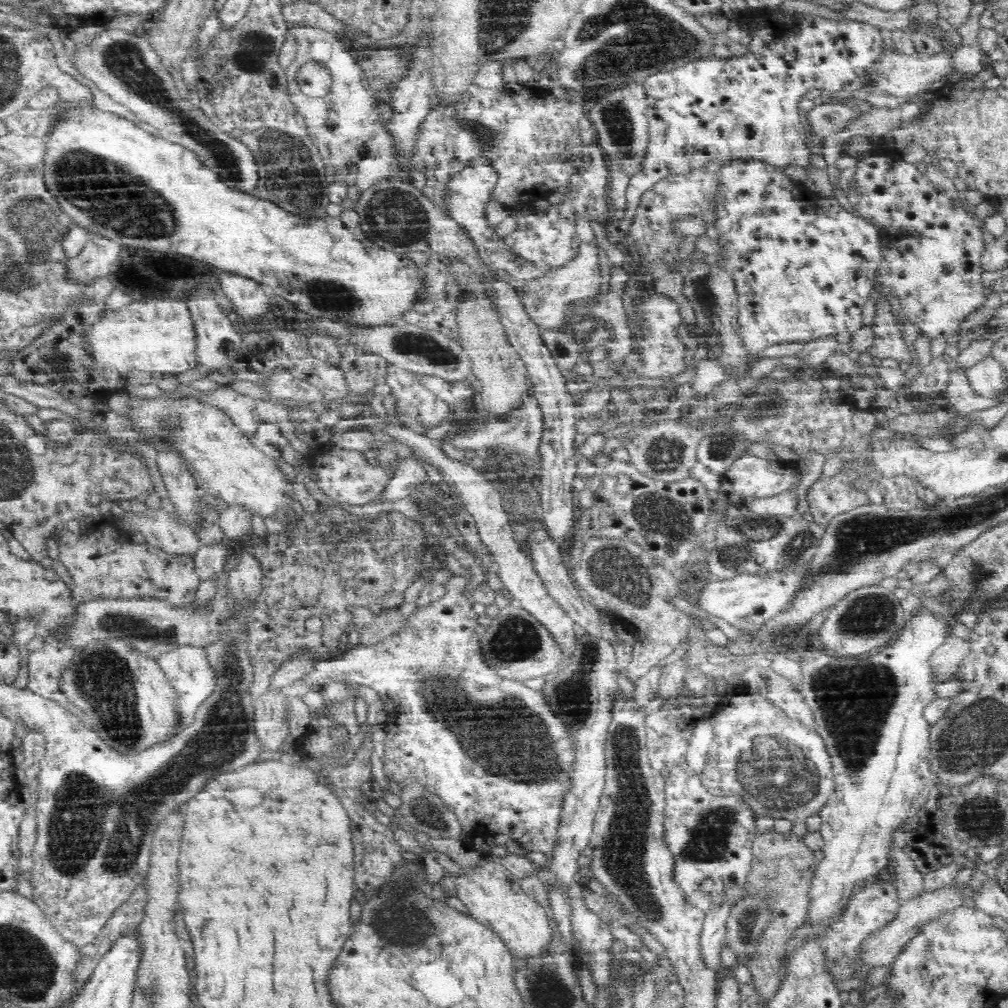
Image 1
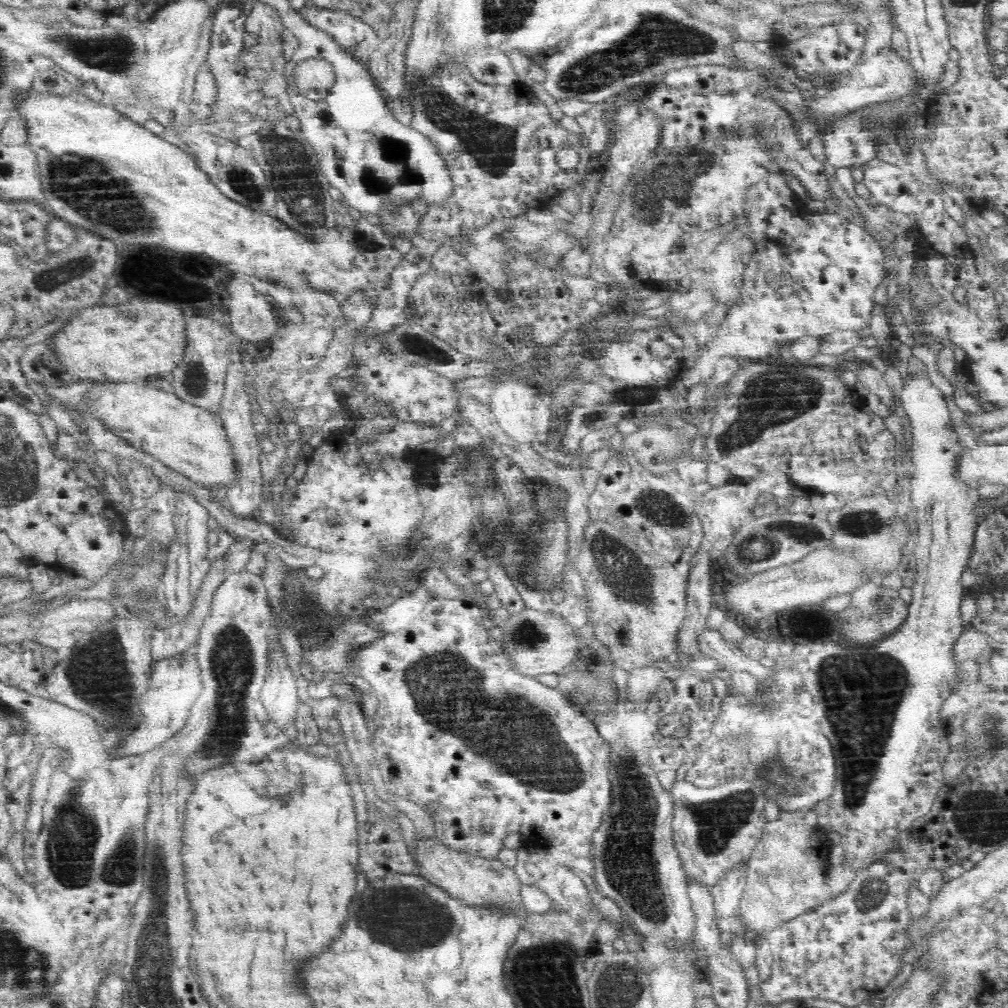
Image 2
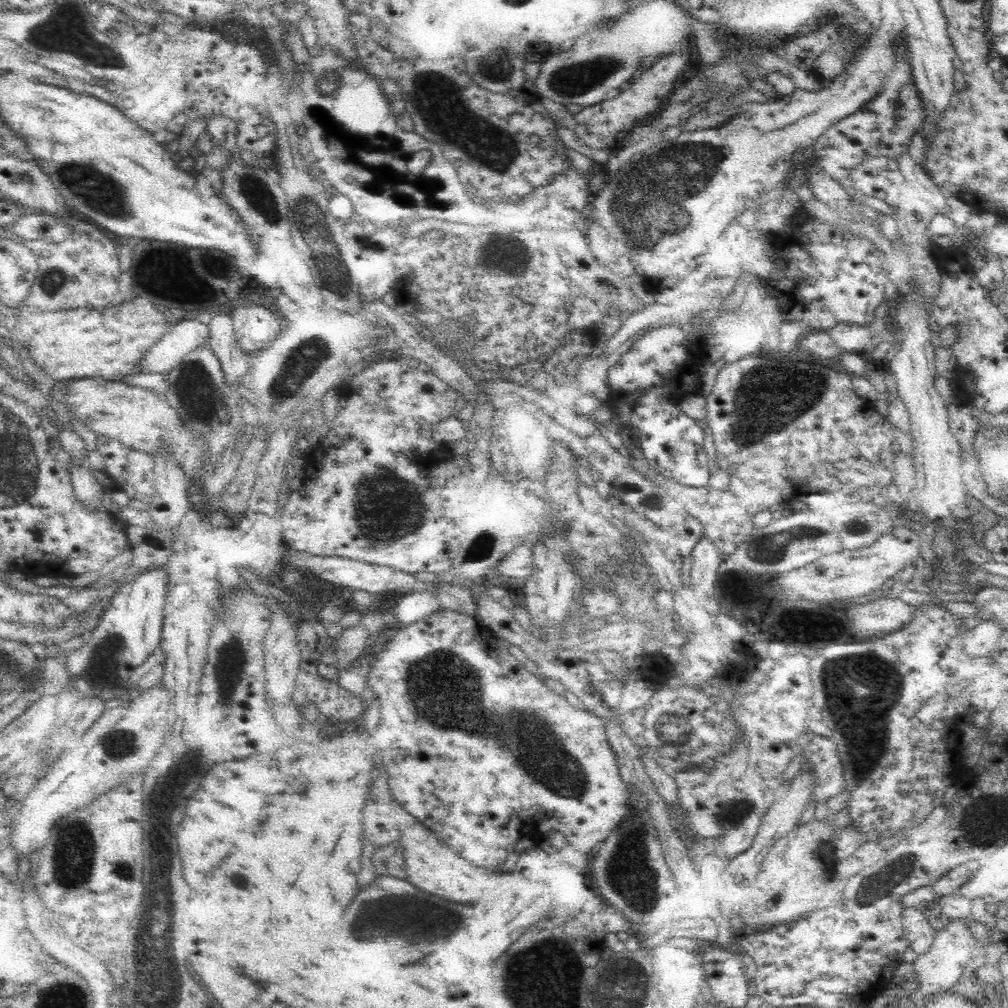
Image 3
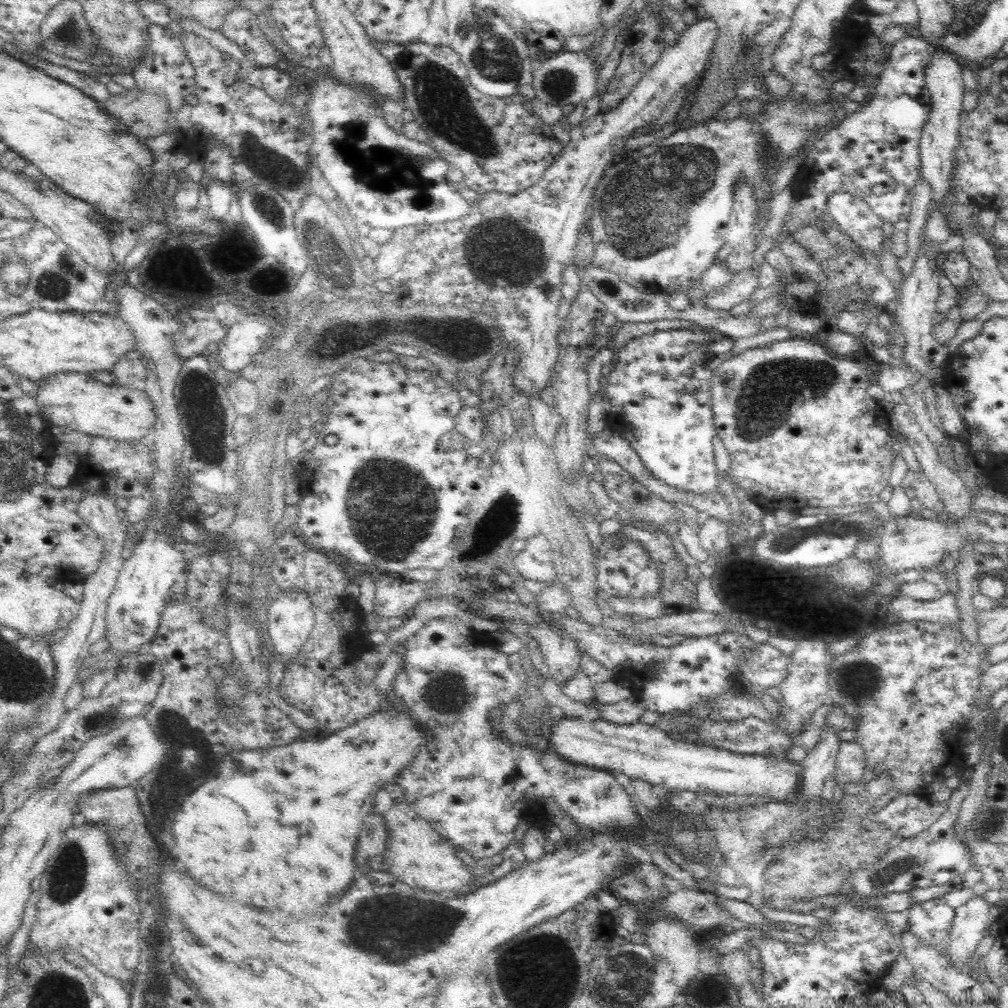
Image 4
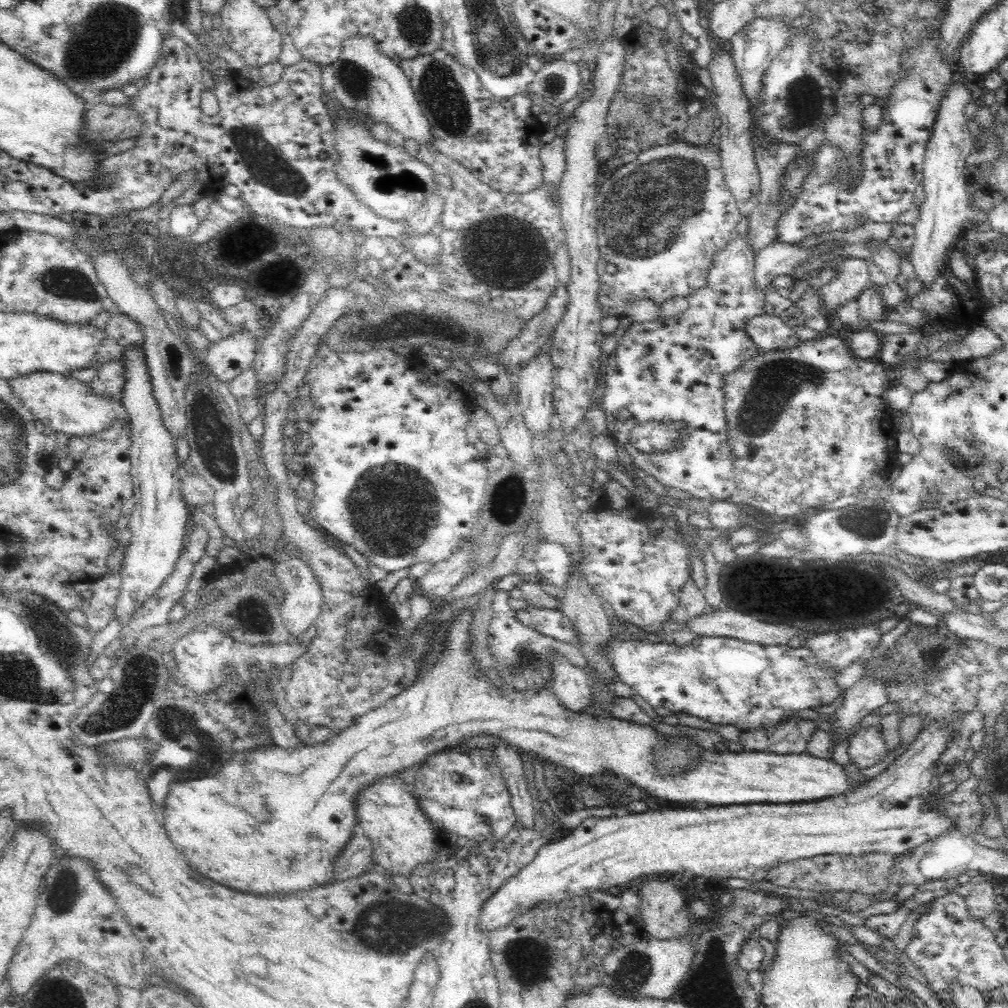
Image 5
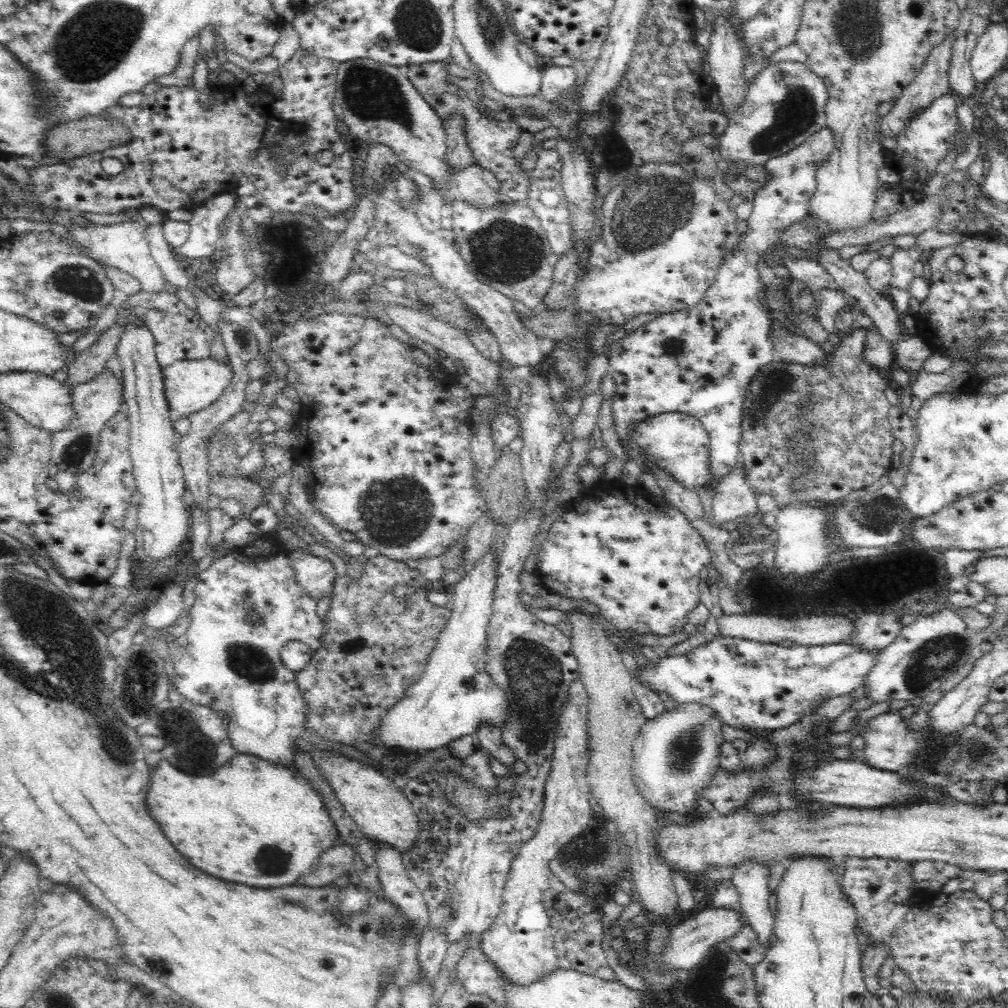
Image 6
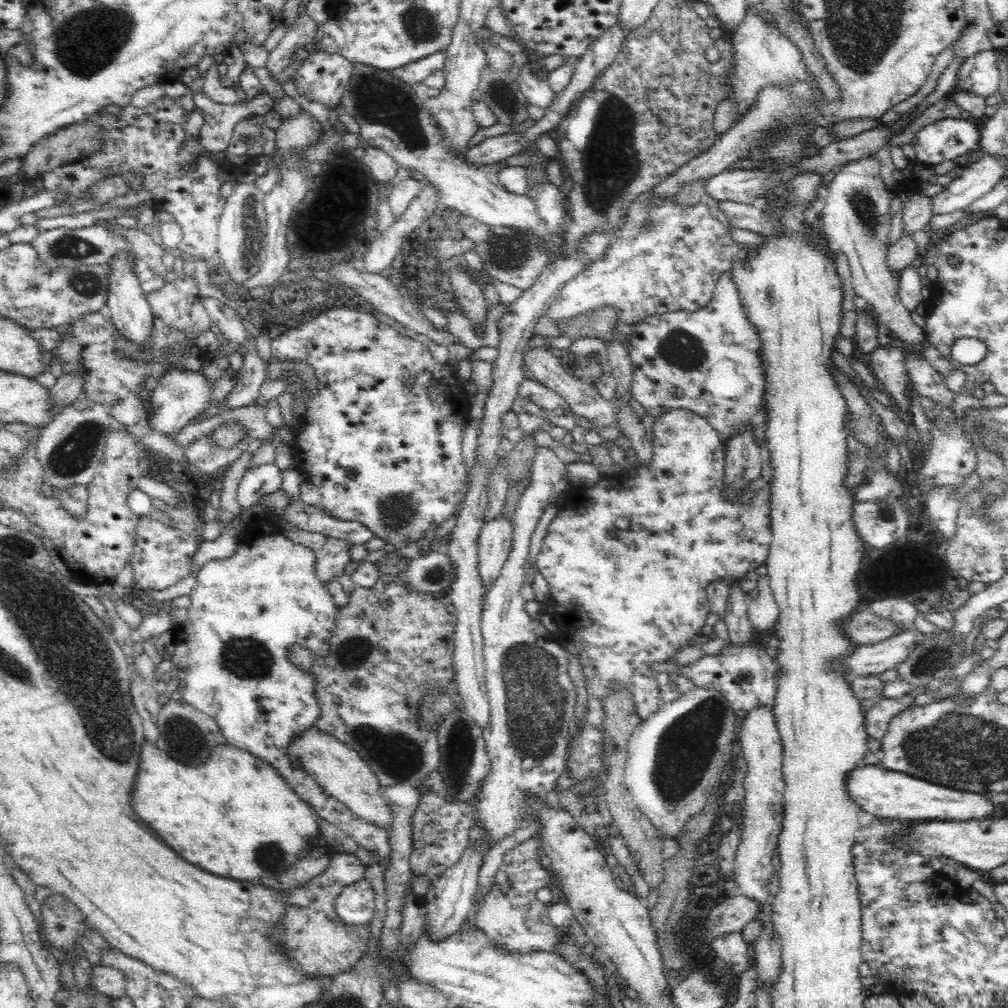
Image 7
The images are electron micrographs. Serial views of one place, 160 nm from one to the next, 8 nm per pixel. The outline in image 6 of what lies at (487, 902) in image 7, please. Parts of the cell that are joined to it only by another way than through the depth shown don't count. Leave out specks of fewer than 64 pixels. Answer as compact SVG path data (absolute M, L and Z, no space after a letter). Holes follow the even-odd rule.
M576 678L566 692L566 700L562 702L562 712L556 722L556 738L552 750L550 772L544 784L544 806L540 828L534 838L522 846L518 856L508 873L508 882L503 891L501 909L490 928L482 934L481 949L485 958L493 963L500 971L500 977L510 985L526 986L541 981L556 970L574 970L595 978L616 981L617 976L607 964L604 951L602 951L603 912L594 902L594 898L576 896L568 890L550 870L550 862L559 858L562 849L574 837L581 835L594 821L593 810L590 807L591 788L587 781L587 768L589 765L589 744L587 741L587 716L589 713L589 696L583 682Z

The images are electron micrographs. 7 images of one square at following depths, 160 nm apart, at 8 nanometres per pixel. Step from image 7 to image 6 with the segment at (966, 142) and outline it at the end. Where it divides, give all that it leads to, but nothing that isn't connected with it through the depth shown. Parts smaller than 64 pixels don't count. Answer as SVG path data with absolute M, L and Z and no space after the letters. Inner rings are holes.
M951 90L944 92L942 96L932 100L928 108L910 118L906 128L894 136L896 148L886 150L884 166L876 172L878 184L876 184L871 220L879 222L888 215L912 208L916 202L923 200L920 190L922 184L928 180L928 176L931 176L931 172L934 172L934 168L949 154L949 149L952 147L950 142L954 140L954 132L958 130L956 126L960 125L956 117L956 105L960 101L961 99Z

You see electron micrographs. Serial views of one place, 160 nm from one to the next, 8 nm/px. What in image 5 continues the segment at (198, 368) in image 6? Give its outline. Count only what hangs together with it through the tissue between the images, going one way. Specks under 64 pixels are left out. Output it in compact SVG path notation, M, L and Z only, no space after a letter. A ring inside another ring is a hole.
M238 329L231 336L212 344L202 355L202 359L219 381L229 384L244 370L254 367L258 350L255 333L248 329Z

